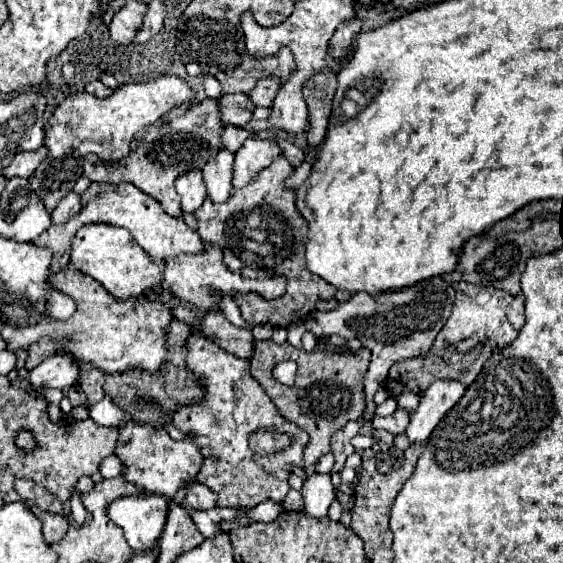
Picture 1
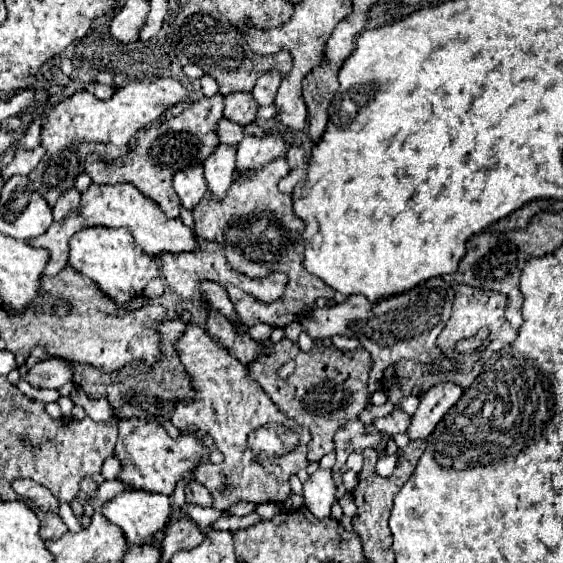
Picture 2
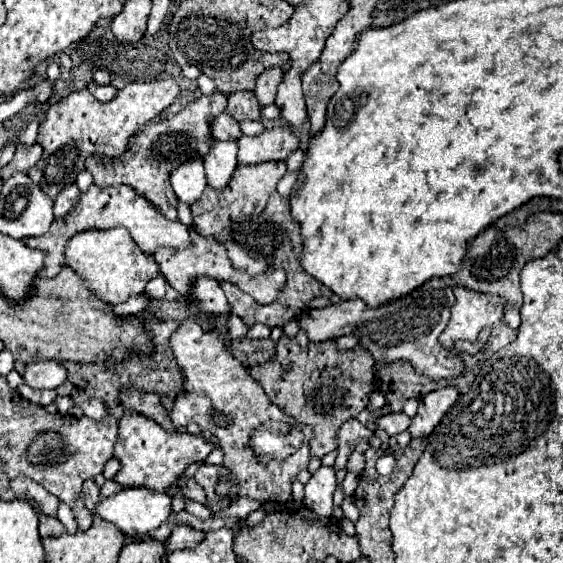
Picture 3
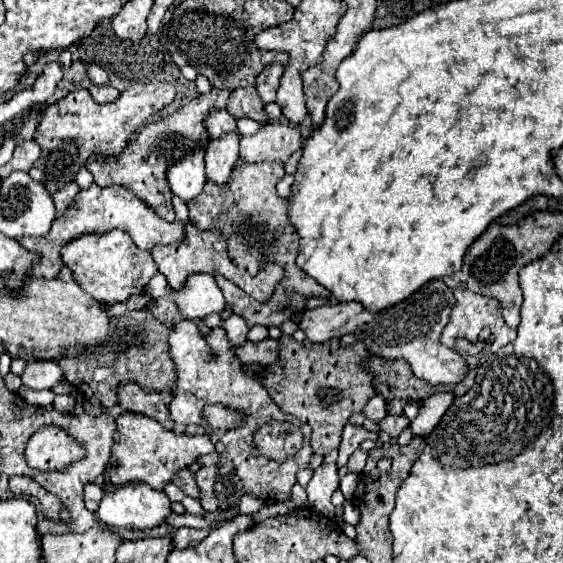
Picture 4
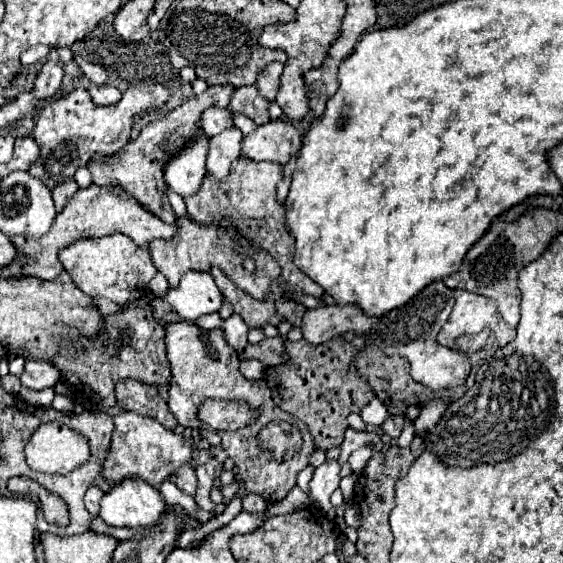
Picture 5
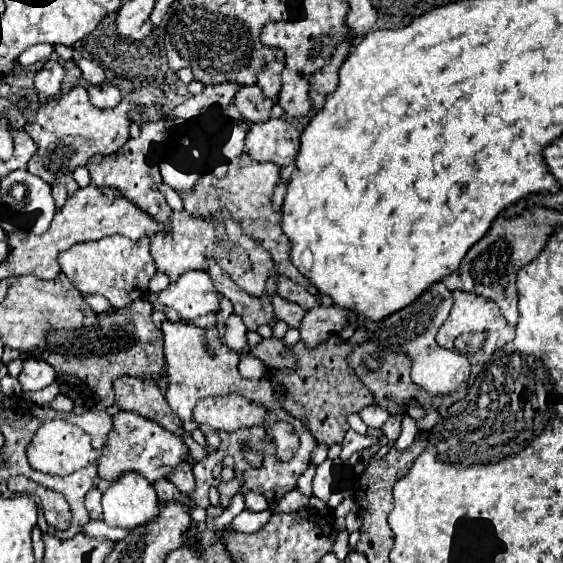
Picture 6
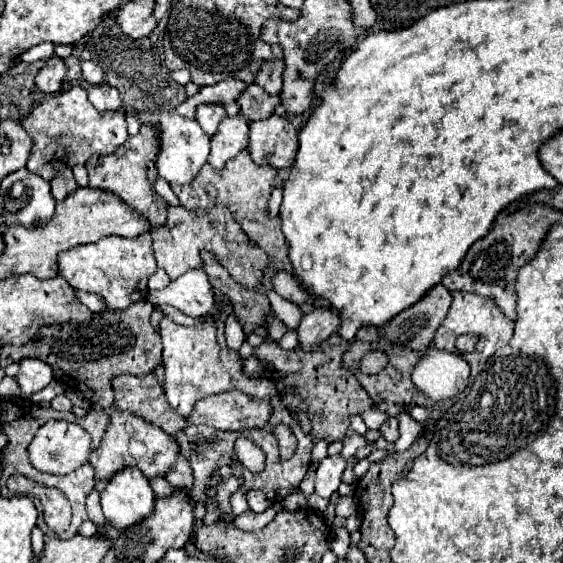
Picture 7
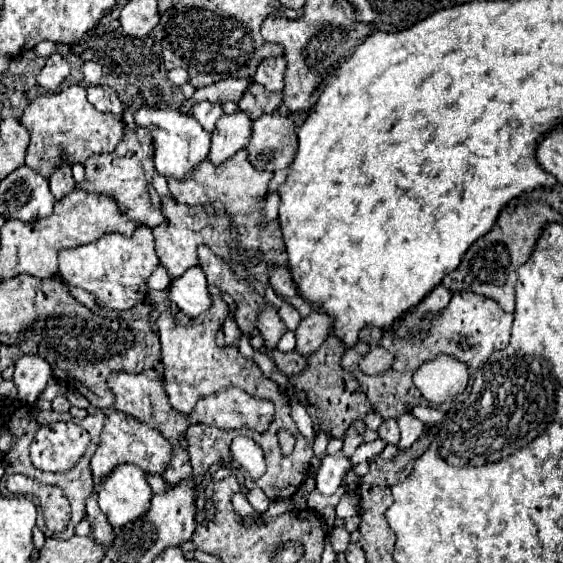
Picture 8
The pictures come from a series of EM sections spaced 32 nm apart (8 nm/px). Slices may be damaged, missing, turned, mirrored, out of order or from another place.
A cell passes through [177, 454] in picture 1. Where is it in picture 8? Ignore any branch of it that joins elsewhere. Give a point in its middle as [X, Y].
[126, 441]

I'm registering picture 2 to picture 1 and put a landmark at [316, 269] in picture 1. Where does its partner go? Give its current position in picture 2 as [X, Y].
[316, 269]

